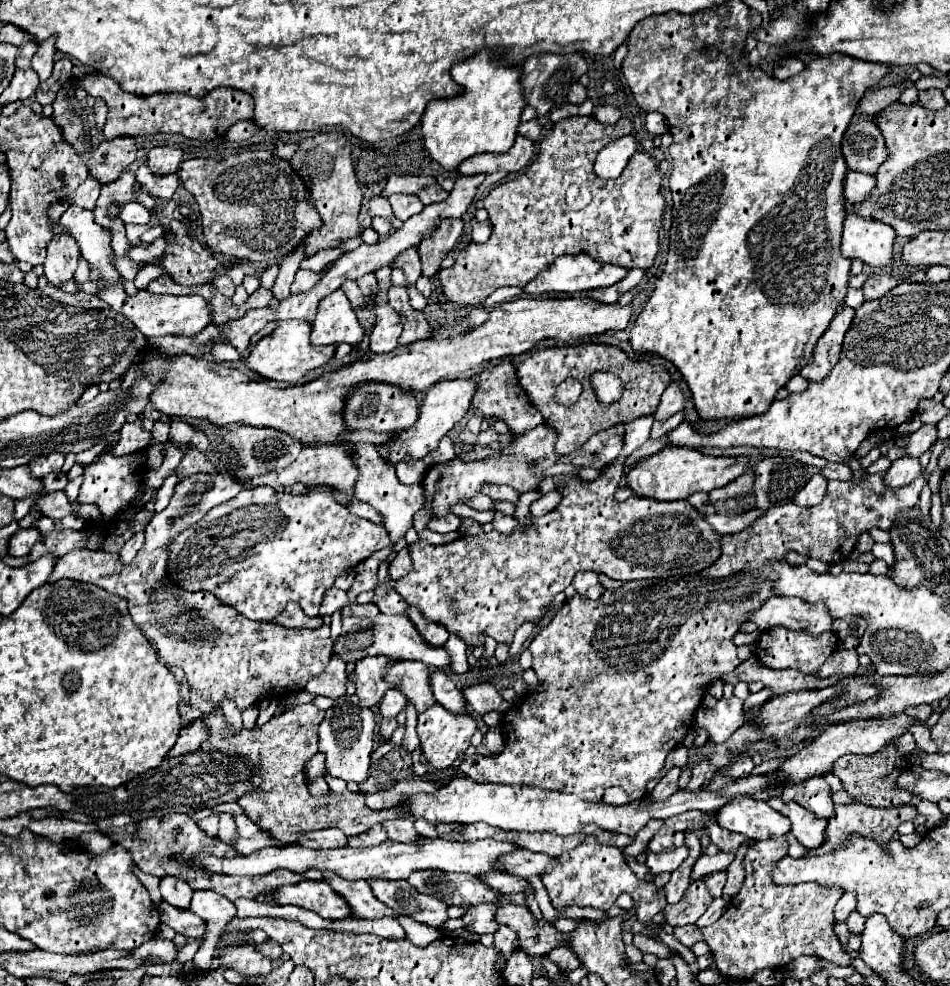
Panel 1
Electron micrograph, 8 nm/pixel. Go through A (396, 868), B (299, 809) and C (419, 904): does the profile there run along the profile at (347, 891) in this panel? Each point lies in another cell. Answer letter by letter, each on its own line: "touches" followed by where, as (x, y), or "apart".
A: touches (344, 877)
B: apart
C: touches (379, 899)

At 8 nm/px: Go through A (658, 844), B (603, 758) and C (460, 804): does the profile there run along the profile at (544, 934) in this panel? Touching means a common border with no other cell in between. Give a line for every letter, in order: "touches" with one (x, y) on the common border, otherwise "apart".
A: apart
B: apart
C: apart

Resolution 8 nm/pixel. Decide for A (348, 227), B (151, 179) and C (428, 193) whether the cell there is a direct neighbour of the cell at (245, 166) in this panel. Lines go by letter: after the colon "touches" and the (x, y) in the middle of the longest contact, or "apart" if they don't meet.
A: touches (311, 199)
B: touches (178, 178)
C: apart

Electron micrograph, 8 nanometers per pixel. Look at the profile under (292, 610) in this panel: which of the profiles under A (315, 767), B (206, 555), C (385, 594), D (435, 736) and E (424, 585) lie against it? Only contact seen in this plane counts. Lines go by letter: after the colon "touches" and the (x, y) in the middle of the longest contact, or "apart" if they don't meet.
A: apart
B: touches (301, 609)
C: apart
D: apart
E: apart

